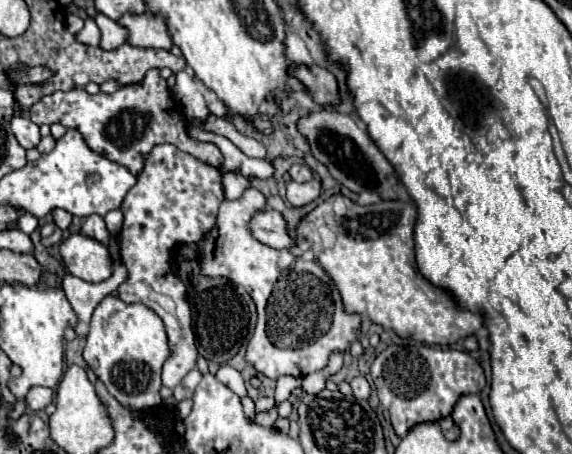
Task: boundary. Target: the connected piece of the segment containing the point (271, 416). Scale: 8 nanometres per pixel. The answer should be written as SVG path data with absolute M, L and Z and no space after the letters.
M276 407L270 409L270 411L264 411L264 413L256 413L256 423L264 427L272 427L275 421L278 419L278 413L276 413Z

